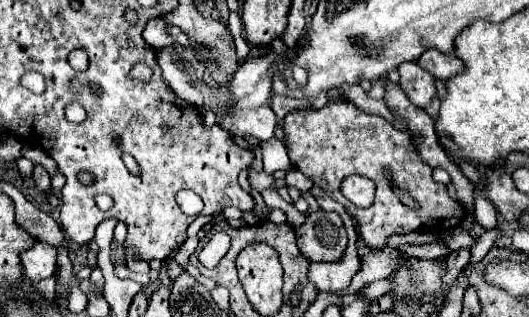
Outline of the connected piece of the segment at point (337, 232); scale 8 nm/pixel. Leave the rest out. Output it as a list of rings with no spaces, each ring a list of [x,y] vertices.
[[[319,209],[317,213],[309,213],[305,225],[299,227],[295,233],[297,233],[297,247],[299,247],[299,251],[303,251],[303,255],[309,261],[333,261],[333,263],[339,263],[343,259],[343,255],[345,255],[347,231],[345,231],[345,225],[343,225],[343,221],[341,221],[341,217],[337,213],[329,213],[329,211],[323,211],[323,209]]]

